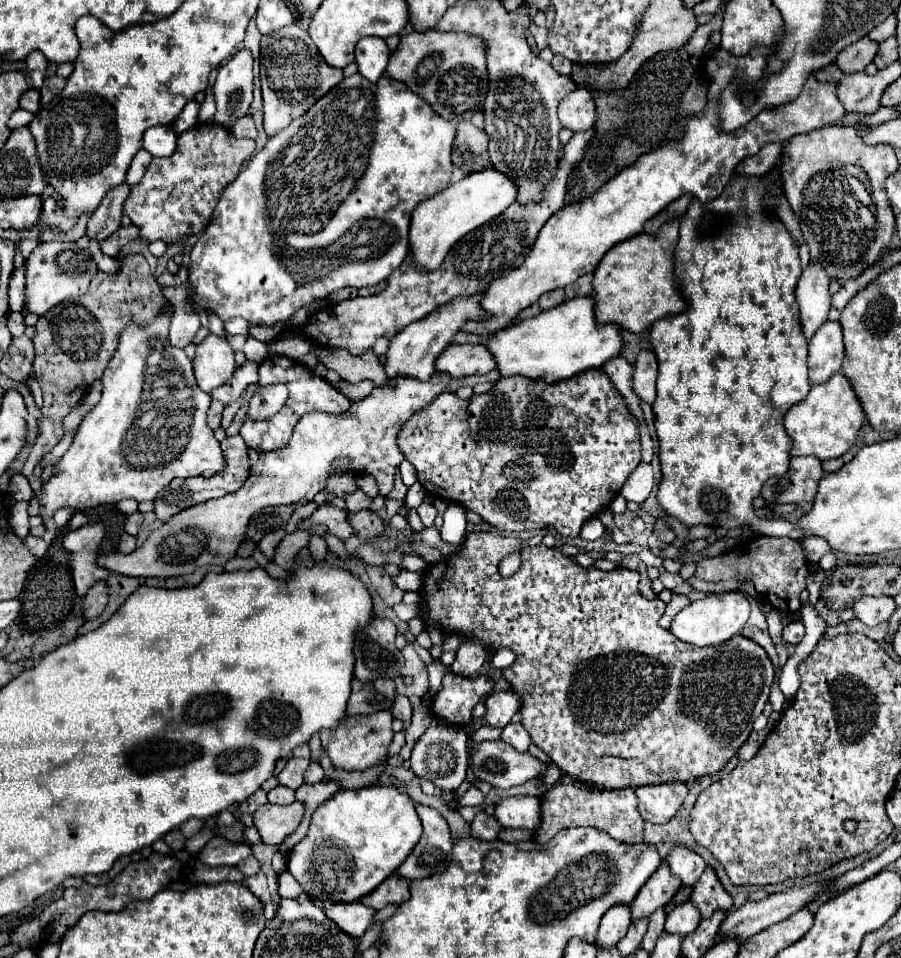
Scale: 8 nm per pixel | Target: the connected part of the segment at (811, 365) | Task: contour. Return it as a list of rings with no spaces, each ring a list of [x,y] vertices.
[[[826,321],[810,339],[808,355],[808,373],[810,381],[824,383],[834,373],[842,369],[844,361],[844,343],[842,343],[842,325],[838,321]]]

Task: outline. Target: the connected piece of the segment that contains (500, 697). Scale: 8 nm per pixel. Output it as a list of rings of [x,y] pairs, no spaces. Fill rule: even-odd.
[[[500,691],[500,693],[492,693],[486,699],[486,713],[482,719],[474,719],[470,721],[470,725],[466,727],[468,733],[472,735],[474,731],[478,731],[480,727],[506,727],[512,719],[512,715],[518,711],[520,707],[520,699],[516,699],[514,691]]]

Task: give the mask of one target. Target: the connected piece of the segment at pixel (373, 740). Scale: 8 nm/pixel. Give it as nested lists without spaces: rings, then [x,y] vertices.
[[[388,711],[370,713],[370,715],[352,715],[346,717],[346,721],[336,731],[322,731],[320,739],[326,747],[332,765],[344,771],[364,771],[374,765],[380,765],[386,759],[388,747],[394,737],[392,719],[394,719],[392,713]]]

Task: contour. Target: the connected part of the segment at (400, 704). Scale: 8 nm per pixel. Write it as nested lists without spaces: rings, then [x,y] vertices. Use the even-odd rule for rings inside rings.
[[[398,695],[396,701],[394,701],[394,709],[392,709],[394,717],[402,719],[402,721],[410,721],[412,719],[412,703],[408,697],[404,695]]]

